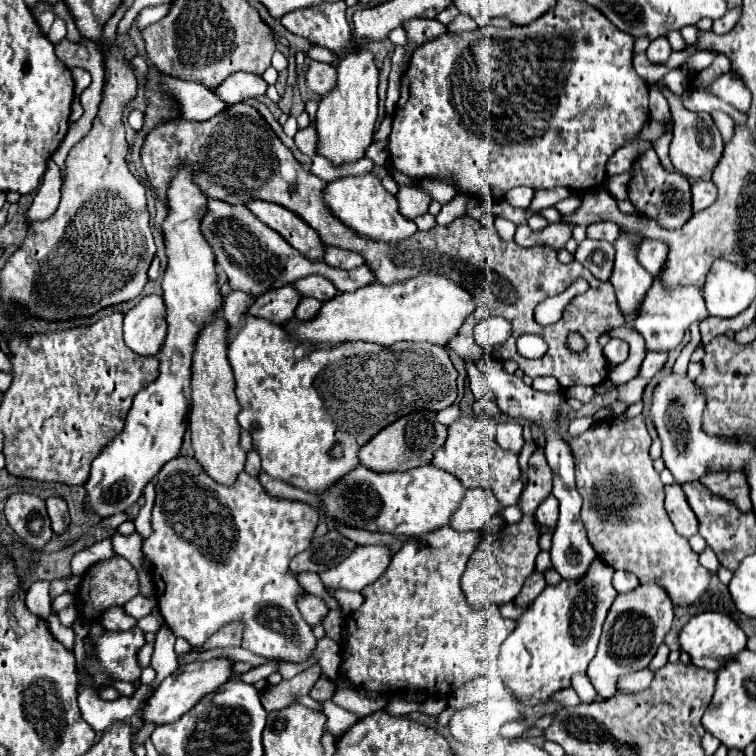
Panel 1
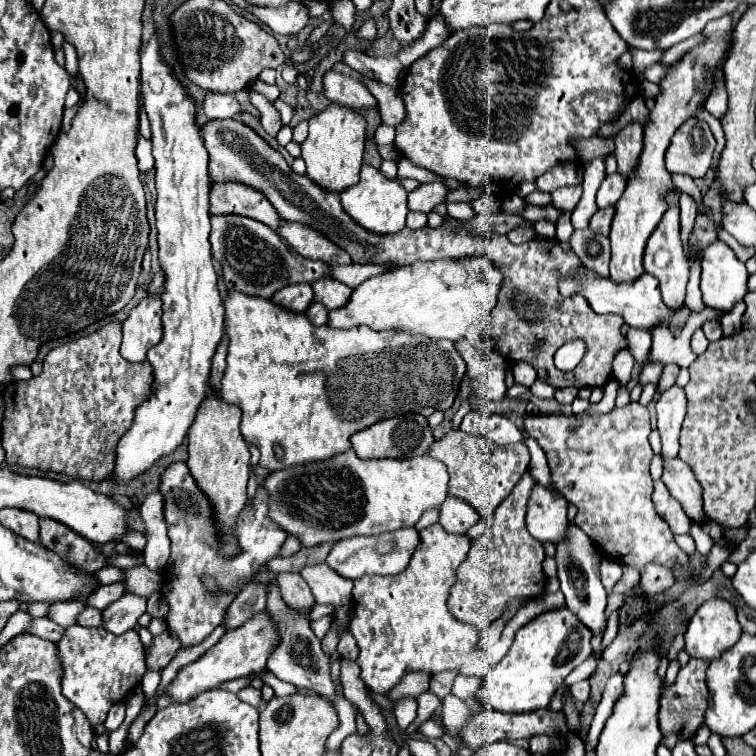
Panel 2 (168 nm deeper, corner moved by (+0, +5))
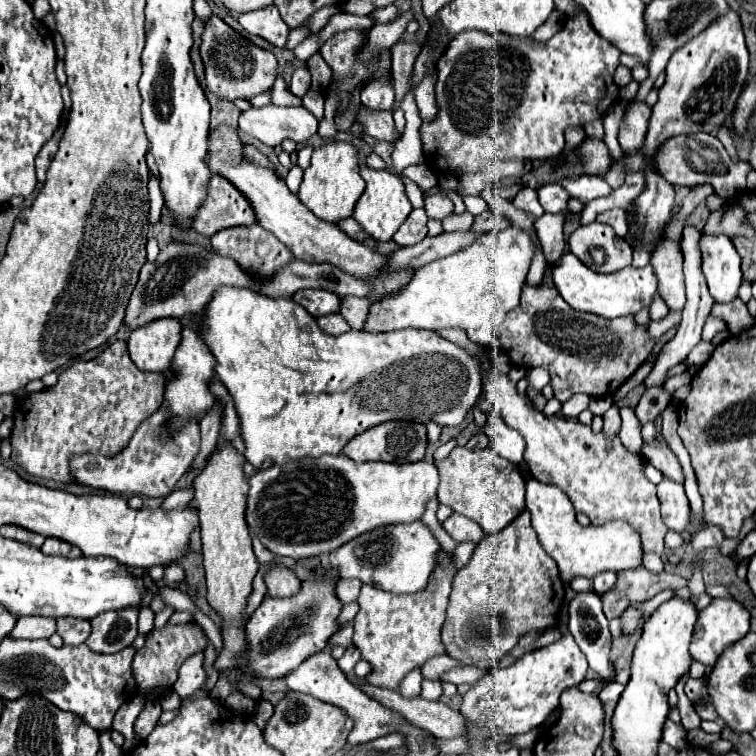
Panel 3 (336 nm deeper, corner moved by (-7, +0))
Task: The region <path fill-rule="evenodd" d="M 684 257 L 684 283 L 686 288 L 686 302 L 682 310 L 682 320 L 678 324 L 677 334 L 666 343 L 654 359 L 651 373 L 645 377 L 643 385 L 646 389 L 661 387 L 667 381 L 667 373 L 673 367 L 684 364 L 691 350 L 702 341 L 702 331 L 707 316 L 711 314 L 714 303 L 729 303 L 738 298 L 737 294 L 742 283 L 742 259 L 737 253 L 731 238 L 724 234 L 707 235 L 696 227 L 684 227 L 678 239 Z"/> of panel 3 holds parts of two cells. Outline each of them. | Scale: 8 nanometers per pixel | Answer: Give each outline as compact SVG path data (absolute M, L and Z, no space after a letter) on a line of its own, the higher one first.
M684 227L684 231L681 237L679 237L678 241L680 244L681 252L684 257L684 283L686 288L686 302L683 306L682 310L682 320L680 324L678 324L677 334L671 341L666 343L663 349L660 350L658 356L654 359L654 365L651 369L651 373L645 377L643 381L643 385L646 389L650 389L653 387L661 387L665 385L667 381L667 373L669 373L670 369L673 367L684 364L686 362L687 356L691 353L691 350L702 341L702 331L704 329L704 323L707 319L707 316L711 314L711 309L716 303L715 299L713 299L712 295L709 293L709 289L707 287L707 282L703 276L702 269L700 267L701 263L701 254L699 250L699 236L701 236L701 231L696 229L696 227Z
M701 231L699 236L699 250L701 254L700 267L703 272L710 295L715 299L716 303L729 303L733 299L738 298L737 294L742 283L742 259L737 253L731 238L724 234L707 235L705 231Z

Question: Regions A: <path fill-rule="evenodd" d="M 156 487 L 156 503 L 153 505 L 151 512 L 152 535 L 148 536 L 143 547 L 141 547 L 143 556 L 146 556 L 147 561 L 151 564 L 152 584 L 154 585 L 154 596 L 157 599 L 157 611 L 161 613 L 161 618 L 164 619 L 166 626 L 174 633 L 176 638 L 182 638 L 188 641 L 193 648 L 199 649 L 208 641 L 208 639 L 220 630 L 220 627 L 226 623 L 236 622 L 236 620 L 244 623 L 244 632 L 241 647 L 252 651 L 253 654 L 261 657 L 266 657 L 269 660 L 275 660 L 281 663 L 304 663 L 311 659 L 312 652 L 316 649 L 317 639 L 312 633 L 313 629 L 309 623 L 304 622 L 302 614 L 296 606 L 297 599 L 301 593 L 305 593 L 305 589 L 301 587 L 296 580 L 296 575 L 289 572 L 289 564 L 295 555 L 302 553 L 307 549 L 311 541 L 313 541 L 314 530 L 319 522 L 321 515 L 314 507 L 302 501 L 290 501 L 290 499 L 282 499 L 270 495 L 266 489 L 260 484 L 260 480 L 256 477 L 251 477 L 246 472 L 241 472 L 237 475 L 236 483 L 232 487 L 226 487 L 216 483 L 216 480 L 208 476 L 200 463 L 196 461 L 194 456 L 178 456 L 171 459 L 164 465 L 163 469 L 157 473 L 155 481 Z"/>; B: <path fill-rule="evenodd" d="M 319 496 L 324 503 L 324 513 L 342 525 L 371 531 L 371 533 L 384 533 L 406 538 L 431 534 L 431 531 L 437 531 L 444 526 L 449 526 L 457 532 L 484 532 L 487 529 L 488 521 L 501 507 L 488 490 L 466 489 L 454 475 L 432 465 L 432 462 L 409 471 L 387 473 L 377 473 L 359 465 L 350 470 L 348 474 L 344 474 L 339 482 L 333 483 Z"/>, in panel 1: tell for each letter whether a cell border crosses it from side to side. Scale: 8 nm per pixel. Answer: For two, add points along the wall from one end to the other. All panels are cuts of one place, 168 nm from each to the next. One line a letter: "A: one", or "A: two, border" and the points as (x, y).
A: one
B: two, border (467, 489), (450, 516), (449, 525)

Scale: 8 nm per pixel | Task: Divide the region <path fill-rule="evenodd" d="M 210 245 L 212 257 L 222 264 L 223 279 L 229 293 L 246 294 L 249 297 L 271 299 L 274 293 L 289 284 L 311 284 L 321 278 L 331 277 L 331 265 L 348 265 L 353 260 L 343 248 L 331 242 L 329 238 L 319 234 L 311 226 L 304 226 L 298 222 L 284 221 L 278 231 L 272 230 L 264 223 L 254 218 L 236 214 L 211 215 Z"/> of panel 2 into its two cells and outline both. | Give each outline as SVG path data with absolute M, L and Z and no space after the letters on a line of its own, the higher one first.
M236 214L211 215L210 245L212 245L212 257L222 264L223 279L229 293L246 294L249 297L271 299L274 293L289 284L311 284L320 281L321 278L331 277L331 264L321 260L303 258L293 246L290 246L277 231L272 230L264 223L254 218Z
M286 220L282 226L279 226L277 234L284 238L290 246L293 246L303 258L321 260L331 265L353 263L346 250L339 248L338 245L319 234L311 226Z

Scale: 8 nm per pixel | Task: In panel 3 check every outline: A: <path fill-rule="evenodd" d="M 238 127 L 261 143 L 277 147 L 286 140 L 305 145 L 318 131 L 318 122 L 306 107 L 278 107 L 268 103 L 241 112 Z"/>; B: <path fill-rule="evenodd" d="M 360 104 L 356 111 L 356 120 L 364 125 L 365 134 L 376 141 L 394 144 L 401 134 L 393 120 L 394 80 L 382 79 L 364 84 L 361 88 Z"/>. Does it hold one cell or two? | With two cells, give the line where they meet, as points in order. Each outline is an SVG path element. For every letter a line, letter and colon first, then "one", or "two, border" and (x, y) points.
A: one
B: two, border (359, 104), (371, 110), (391, 110)

